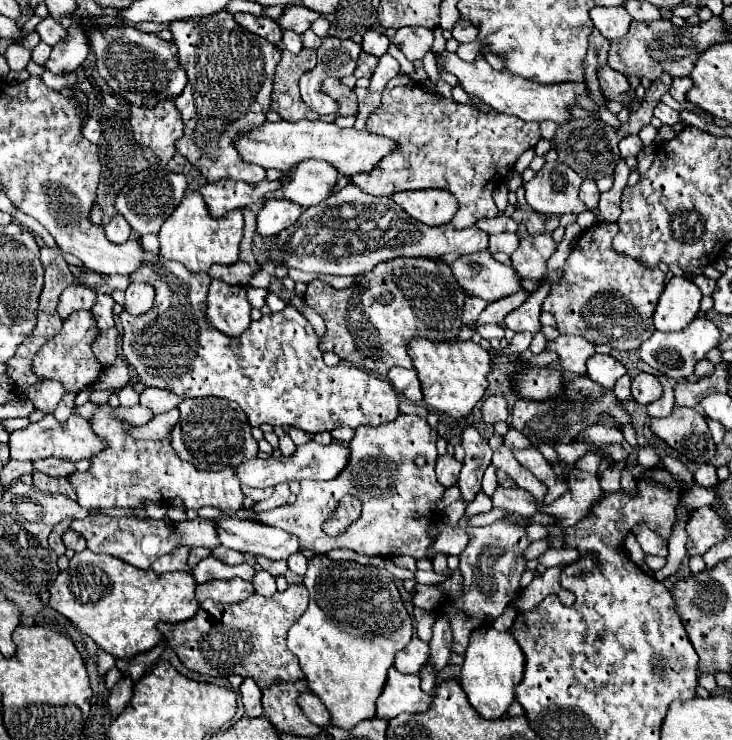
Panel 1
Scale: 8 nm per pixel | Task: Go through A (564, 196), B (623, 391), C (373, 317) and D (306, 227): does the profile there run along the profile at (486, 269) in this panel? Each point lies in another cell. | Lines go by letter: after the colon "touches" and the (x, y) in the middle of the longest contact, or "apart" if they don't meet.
A: apart
B: apart
C: touches (456, 282)
D: touches (474, 252)

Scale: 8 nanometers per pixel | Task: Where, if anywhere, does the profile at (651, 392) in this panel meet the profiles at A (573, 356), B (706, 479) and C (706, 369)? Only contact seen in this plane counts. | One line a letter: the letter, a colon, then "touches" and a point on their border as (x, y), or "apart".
A: apart
B: apart
C: apart

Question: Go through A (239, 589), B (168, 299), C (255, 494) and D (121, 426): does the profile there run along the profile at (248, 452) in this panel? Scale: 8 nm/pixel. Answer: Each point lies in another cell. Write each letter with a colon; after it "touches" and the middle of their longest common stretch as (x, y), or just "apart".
A: apart
B: touches (224, 399)
C: apart
D: touches (193, 463)

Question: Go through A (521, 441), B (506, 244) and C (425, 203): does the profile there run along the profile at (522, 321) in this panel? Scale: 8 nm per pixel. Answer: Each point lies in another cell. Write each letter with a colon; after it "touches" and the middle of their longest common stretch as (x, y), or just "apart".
A: apart
B: apart
C: apart

